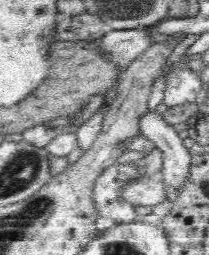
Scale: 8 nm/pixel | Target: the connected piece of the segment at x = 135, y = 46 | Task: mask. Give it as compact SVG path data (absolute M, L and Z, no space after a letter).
M145 27L134 29L107 29L101 45L108 52L108 58L114 62L122 64L122 71L131 64L131 60L135 60L142 52L155 46L162 44L163 46L177 45L181 40L185 40L187 35L165 34L159 31L151 31Z

